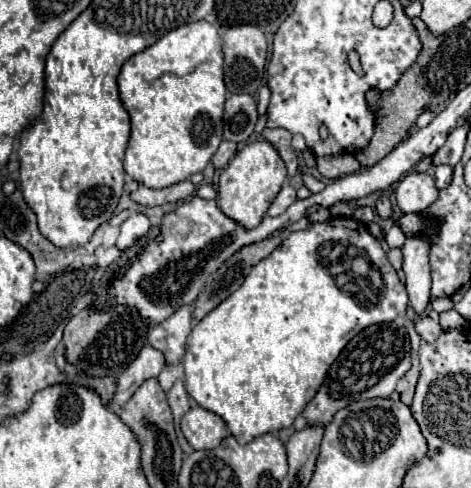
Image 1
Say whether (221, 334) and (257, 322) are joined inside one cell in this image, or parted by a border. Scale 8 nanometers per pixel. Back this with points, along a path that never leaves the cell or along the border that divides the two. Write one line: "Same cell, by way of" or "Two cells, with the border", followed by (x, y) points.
Same cell, by way of (251, 332)

